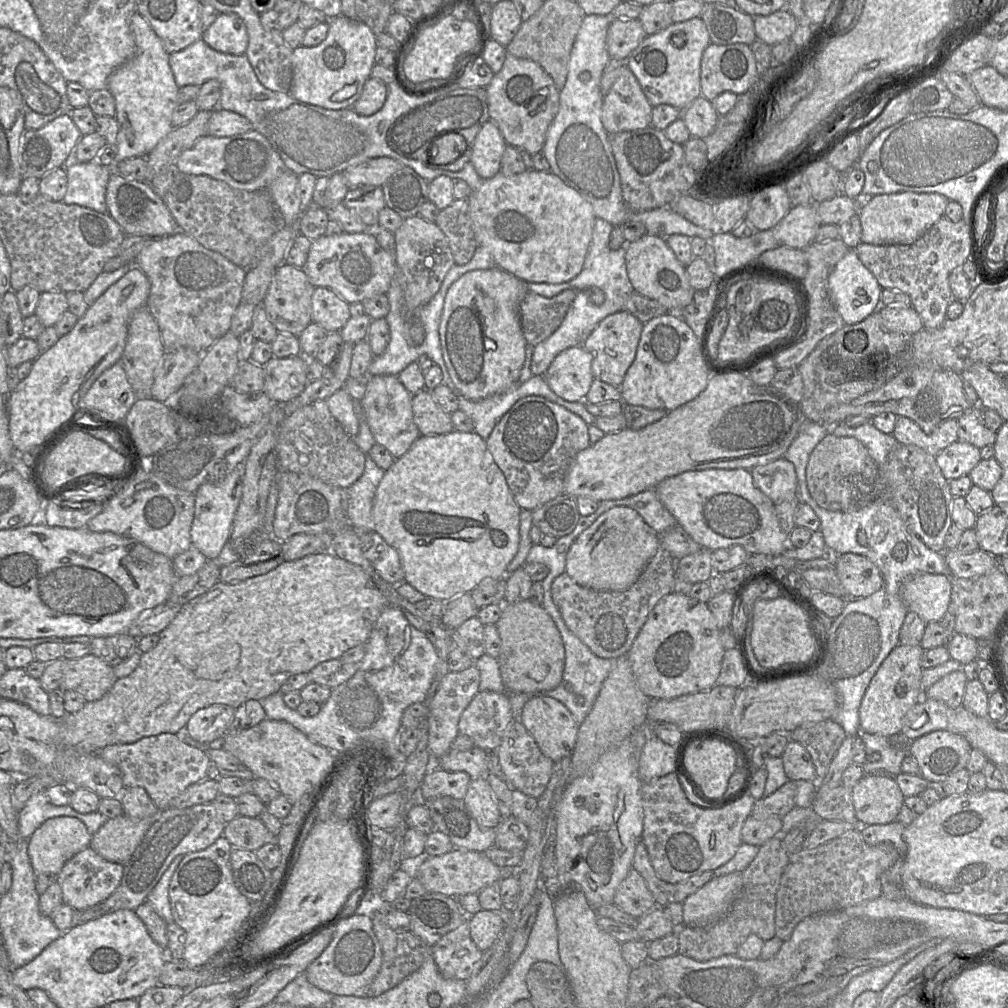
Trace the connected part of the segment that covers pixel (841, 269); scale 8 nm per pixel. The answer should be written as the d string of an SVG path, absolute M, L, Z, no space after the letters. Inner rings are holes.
M852 249L834 266L828 276L830 299L846 324L856 324L877 311L881 305L882 289L875 276Z

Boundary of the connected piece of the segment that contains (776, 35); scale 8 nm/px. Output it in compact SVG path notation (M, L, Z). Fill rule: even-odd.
M786 8L769 15L753 16L753 19L757 39L769 46L790 39L799 25L797 19Z

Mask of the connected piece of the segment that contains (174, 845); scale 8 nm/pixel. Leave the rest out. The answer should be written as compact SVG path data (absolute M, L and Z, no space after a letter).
M213 803L194 805L189 808L167 808L160 811L146 832L132 857L124 866L118 888L101 903L105 912L133 910L143 904L149 893L157 885L173 859L178 855L204 850L223 836L226 826Z

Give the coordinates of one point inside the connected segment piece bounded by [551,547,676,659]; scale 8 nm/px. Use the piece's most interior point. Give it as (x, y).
(607, 622)

